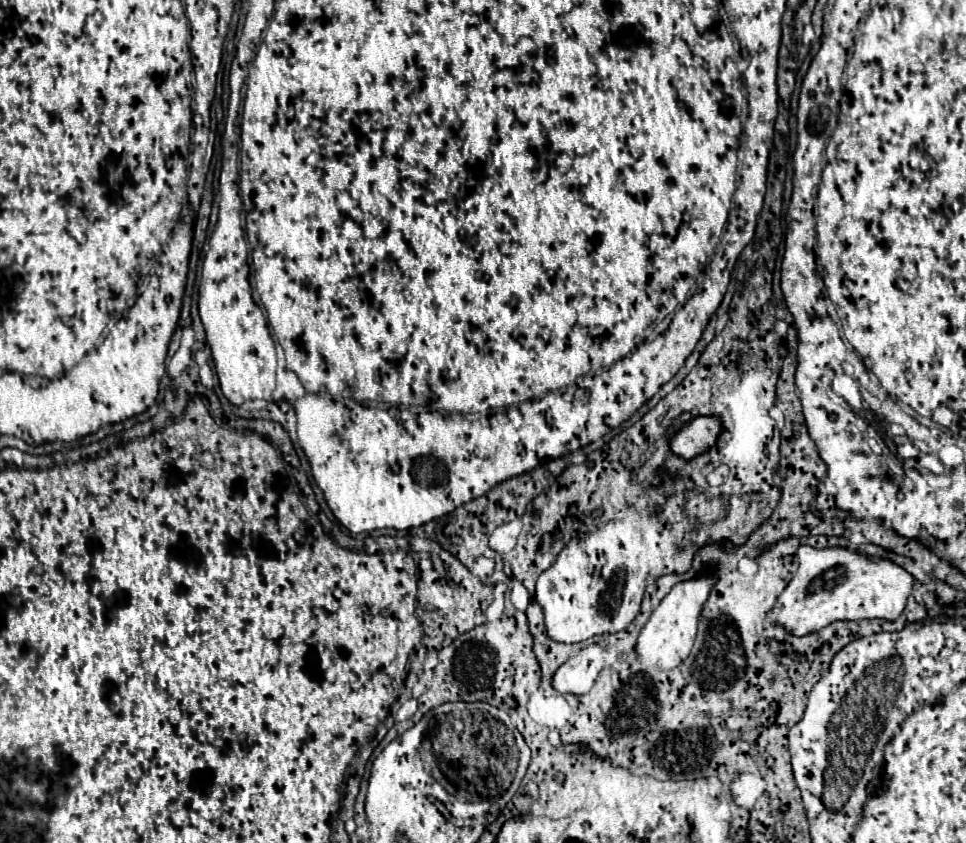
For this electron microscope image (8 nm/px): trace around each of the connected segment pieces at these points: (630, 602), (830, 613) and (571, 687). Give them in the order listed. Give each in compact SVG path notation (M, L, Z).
M606 523L586 539L570 539L536 585L536 603L544 611L548 635L560 643L578 643L592 635L622 631L640 611L646 579L646 555L622 545L622 525Z
M804 545L798 549L798 559L800 559L800 567L796 575L778 597L780 607L774 607L770 615L766 617L768 623L778 623L786 627L786 631L790 631L792 635L808 635L834 621L860 621L860 619L876 619L876 617L894 621L904 611L906 599L914 585L914 577L900 565L892 563L890 559L874 559L874 557L850 551L846 547L814 549Z
M592 643L584 649L580 649L574 657L570 657L564 665L558 667L554 673L554 689L558 693L574 693L584 695L594 685L598 673L604 665L604 647L598 643Z

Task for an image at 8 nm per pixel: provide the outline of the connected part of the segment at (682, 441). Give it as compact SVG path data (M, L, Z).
M716 415L692 417L670 437L670 451L680 459L690 461L706 453L716 443L722 429L722 421Z

